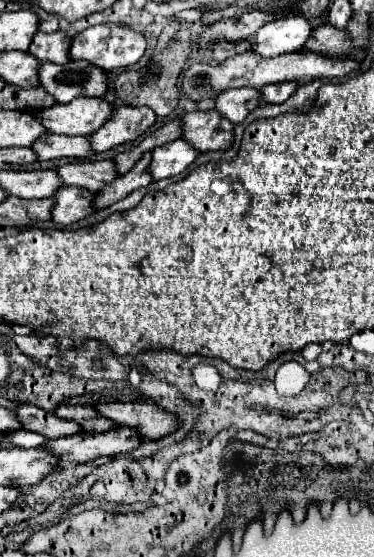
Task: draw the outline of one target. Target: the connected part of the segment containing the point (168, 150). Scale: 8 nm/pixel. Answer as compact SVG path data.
M182 138L156 148L152 154L154 158L150 164L150 172L154 180L170 178L184 172L200 156L200 152Z

